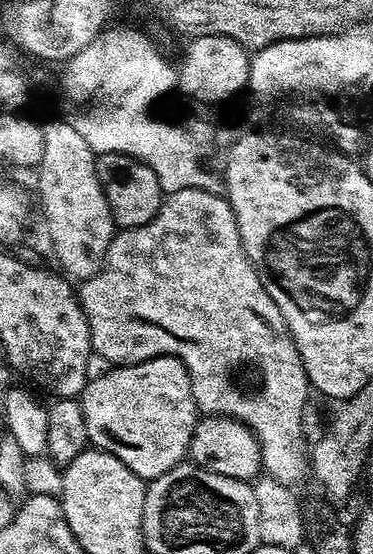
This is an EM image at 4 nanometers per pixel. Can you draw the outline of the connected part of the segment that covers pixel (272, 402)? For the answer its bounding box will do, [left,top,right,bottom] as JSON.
[76,188,312,484]

